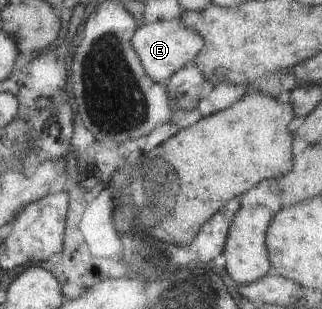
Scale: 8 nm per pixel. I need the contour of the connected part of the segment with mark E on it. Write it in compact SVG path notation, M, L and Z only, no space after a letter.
M178 18L156 20L152 23L140 23L129 40L137 60L141 63L145 76L153 82L164 84L167 78L185 64L194 60L195 54L203 46L199 34L185 28Z

